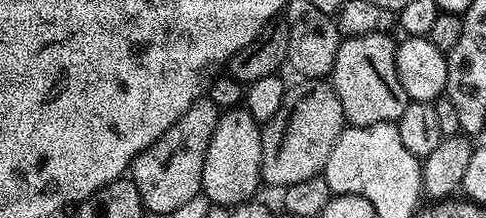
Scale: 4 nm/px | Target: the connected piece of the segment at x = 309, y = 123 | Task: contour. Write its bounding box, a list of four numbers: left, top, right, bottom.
[262,78,347,188]

